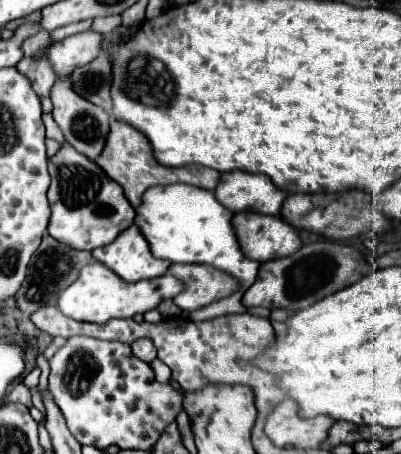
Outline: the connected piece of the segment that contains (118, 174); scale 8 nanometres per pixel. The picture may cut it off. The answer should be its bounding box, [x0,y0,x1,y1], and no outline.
[95,119,219,207]

